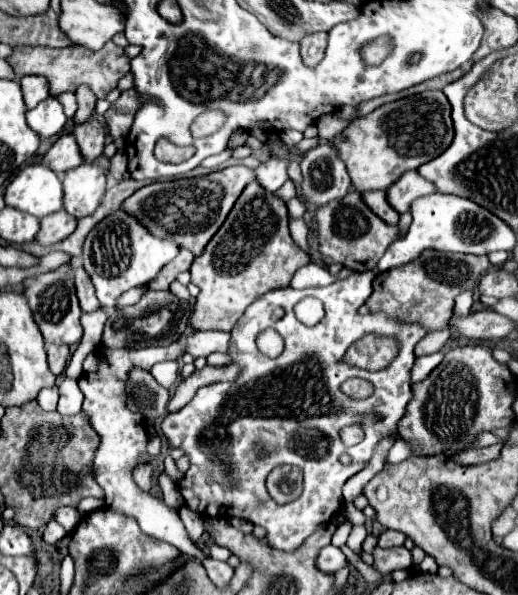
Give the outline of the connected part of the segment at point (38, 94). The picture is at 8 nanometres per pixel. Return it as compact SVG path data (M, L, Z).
M23 76L21 78L21 92L25 100L25 108L35 108L41 100L49 98L49 84L43 76Z

